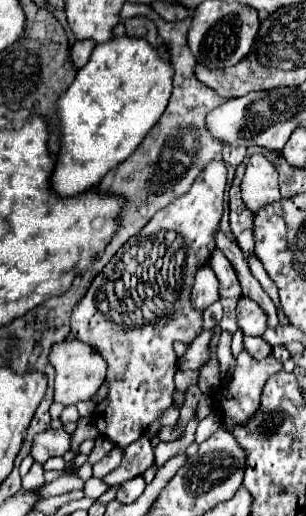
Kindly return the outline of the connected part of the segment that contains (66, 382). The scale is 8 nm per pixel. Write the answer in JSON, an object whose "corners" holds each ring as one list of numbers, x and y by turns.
{"corners":[[69,338,65,342,53,344,49,360,57,372,55,374,55,402,59,402,63,406,77,404,81,400,91,400,91,396,105,382,105,374,107,374,105,358,93,346,89,346,77,338]]}

